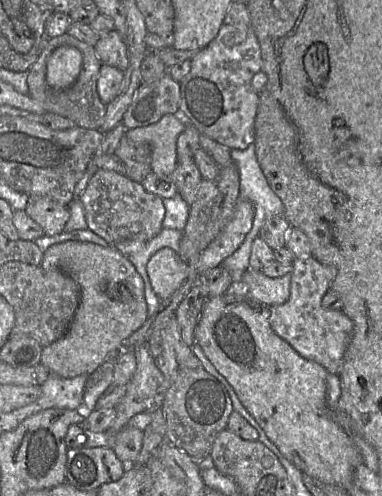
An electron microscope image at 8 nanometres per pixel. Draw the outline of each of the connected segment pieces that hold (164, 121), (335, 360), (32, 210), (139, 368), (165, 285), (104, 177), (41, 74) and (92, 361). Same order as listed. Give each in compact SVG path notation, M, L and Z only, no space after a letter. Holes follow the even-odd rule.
M177 114L164 115L148 126L127 129L124 135L151 148L151 170L158 176L170 177L177 166L177 138L185 128L185 120Z
M311 255L296 257L292 263L290 297L284 304L271 308L270 324L300 356L320 364L328 373L339 375L353 322L342 310L327 310L322 306L322 299L336 274L334 266L323 264Z
M29 195L24 211L41 226L44 234L48 236L63 232L66 222L70 218L67 205L38 195Z
M147 343L133 349L136 370L126 393L115 406L116 418L107 433L116 435L138 413L153 413L162 408L166 394L166 380L156 366Z
M162 248L149 260L147 274L154 293L162 302L183 284L188 275L188 265L178 252Z
M98 169L79 197L90 229L109 244L125 240L148 242L163 229L163 199L147 192L141 183L112 170Z
M67 33L52 37L36 62L27 71L28 95L40 102L46 112L52 112L69 118L77 126L83 128L100 129L106 112L106 105L101 101L97 91L97 78L101 65L102 63L97 57L93 46ZM65 45L73 46L82 53L81 70L78 78L70 87L62 90L53 90L46 83L47 59L56 48Z
M67 240L53 244L44 251L40 266L46 271L60 270L70 276L80 288L80 302L67 333L42 348L41 364L51 374L57 374L62 378L91 375L107 358L116 353L123 342L147 320L143 280L128 257L115 247L103 247L92 242Z

